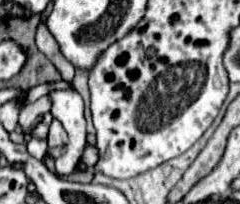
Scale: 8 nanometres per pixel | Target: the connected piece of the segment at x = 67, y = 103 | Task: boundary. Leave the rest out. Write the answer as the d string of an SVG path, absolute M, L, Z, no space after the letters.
M56 90L50 92L52 116L62 122L68 135L66 153L55 160L56 174L66 176L77 167L86 148L86 118L84 102L76 90Z

